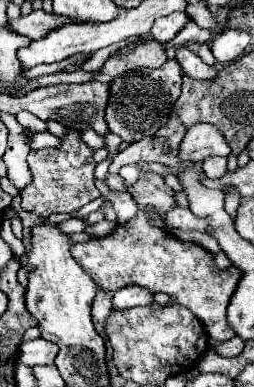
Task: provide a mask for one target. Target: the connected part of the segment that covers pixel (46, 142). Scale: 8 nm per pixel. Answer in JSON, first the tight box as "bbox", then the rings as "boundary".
{"bbox":[30,131,61,150],"boundary":[[[48,131],[35,133],[30,147],[33,150],[38,150],[42,148],[57,148],[61,145],[61,140],[59,137],[52,135]]]}

